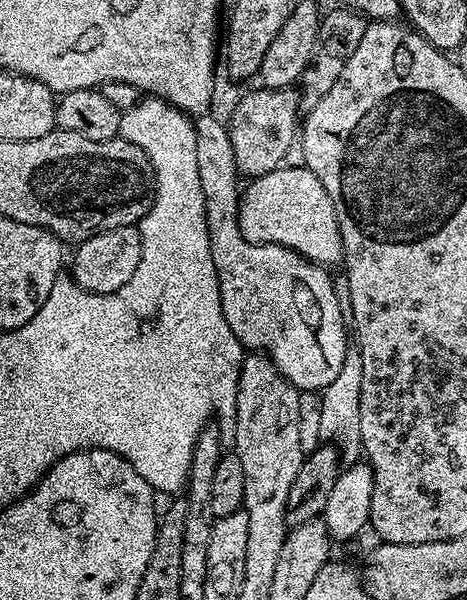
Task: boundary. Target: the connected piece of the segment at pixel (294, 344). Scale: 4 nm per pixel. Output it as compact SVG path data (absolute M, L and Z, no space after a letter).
M229 241L226 249L212 251L212 259L220 283L224 319L228 319L228 327L241 330L240 337L245 348L265 353L294 385L310 391L326 389L344 366L348 321L342 318L343 302L342 305L338 302L334 281L322 270L325 268L319 262L299 255L295 249L269 243L258 243L252 251L238 253L230 249Z

